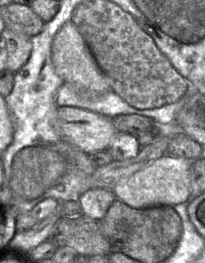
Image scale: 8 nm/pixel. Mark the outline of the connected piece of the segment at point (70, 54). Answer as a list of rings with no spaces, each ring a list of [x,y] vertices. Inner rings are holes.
[[[72,21],[66,22],[56,33],[51,47],[52,63],[64,84],[73,85],[85,96],[98,97],[112,90],[109,77],[97,64],[88,44]]]

